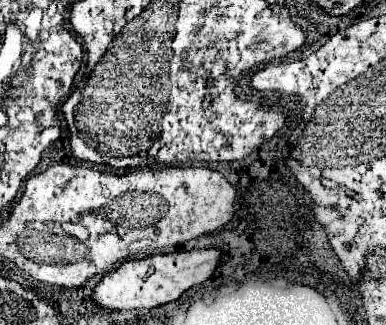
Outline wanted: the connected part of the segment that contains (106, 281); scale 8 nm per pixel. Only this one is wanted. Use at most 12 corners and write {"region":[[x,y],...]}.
{"region":[[191,249],[125,261],[93,299],[151,309],[207,281],[223,251]]}

